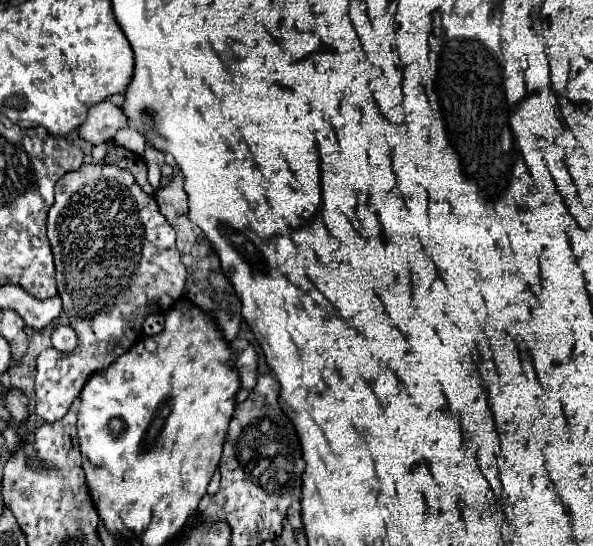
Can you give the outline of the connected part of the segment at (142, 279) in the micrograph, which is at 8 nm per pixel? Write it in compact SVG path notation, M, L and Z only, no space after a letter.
M86 164L74 172L64 174L54 188L54 204L48 212L48 240L54 254L58 296L64 302L64 312L78 334L78 346L72 352L46 348L38 356L36 366L36 394L52 394L54 402L36 402L36 414L44 422L60 420L70 404L82 392L82 386L92 372L108 368L118 356L134 346L142 334L146 316L154 310L166 314L182 296L186 282L186 268L176 248L176 236L168 220L160 214L152 196L144 194L128 170L106 164Z

